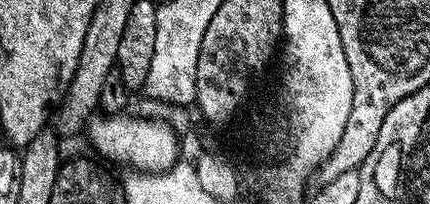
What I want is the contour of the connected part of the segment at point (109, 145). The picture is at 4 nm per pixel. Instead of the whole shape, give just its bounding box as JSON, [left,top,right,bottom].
[90,114,179,174]

